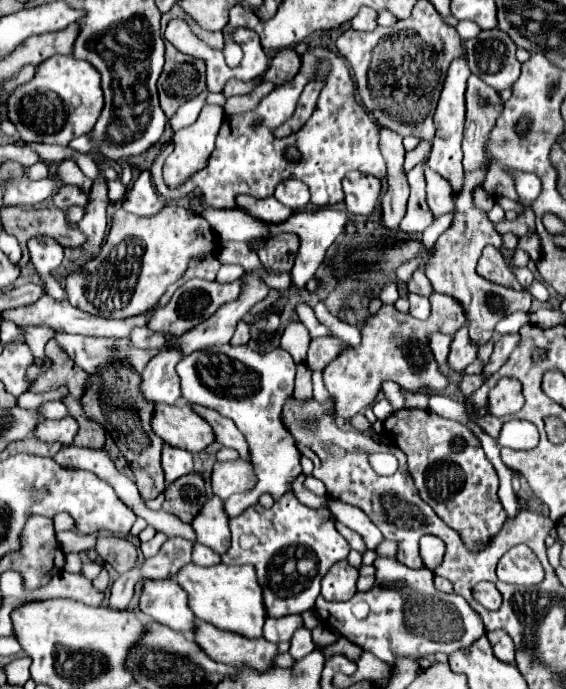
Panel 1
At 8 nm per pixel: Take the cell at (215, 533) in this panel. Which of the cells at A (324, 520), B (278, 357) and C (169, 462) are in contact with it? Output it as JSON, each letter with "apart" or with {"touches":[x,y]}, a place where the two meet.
{"A":{"touches":[230,536]},"B":{"touches":[225,509]},"C":"apart"}

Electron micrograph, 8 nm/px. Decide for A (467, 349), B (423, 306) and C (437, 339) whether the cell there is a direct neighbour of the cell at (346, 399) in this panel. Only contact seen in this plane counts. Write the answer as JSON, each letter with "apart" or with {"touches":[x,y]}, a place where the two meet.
{"A":{"touches":[459,327]},"B":{"touches":[423,319]},"C":{"touches":[429,342]}}

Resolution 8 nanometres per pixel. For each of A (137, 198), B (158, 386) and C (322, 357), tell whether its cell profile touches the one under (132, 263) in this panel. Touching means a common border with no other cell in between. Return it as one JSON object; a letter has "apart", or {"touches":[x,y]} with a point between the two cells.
{"A":{"touches":[142,215]},"B":"apart","C":"apart"}

